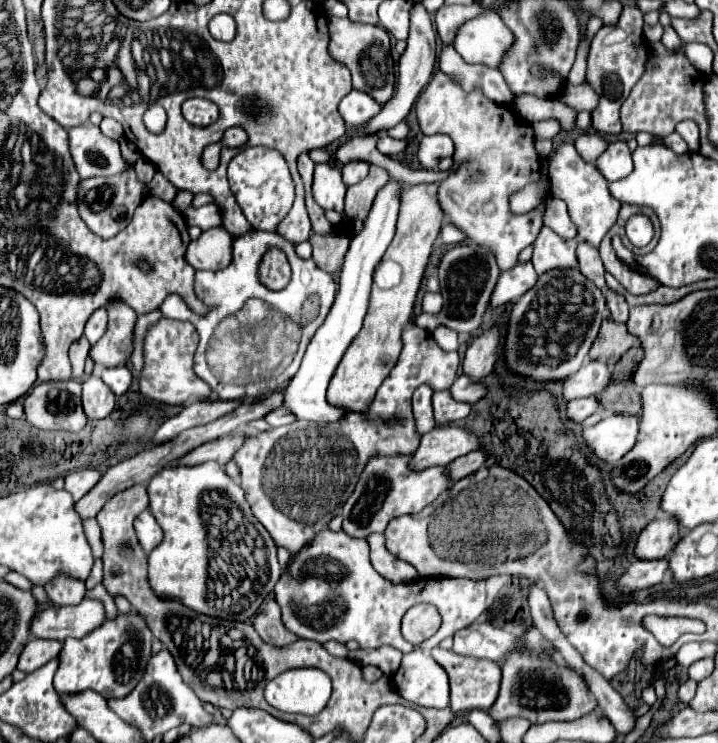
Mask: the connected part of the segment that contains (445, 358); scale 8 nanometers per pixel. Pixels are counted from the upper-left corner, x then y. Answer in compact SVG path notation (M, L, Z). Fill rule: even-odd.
M409 324L403 330L401 340L403 340L403 352L399 356L399 362L379 386L369 410L361 414L353 412L349 416L345 414L339 422L331 422L331 424L295 422L289 426L259 432L257 436L247 436L243 446L233 454L233 460L241 470L241 488L245 490L245 498L251 504L255 518L267 528L275 544L287 548L291 556L299 554L319 532L327 530L331 518L335 518L341 512L341 506L355 490L359 476L365 464L369 462L369 458L415 452L421 440L413 428L413 414L411 414L411 396L415 388L419 388L421 384L429 384L433 392L441 392L451 386L451 380L455 380L459 368L459 354L441 350L433 340L431 332Z

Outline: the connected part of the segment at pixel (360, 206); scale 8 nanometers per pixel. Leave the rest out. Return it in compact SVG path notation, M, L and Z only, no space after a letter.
M371 164L369 174L365 180L361 180L359 184L353 184L347 188L347 198L345 198L345 214L351 220L365 220L373 200L377 196L377 192L389 182L389 174L385 168L379 168L375 164Z

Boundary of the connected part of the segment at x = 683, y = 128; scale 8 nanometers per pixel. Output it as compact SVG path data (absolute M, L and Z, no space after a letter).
M685 120L685 122L679 122L677 124L677 134L683 136L683 140L689 144L689 148L695 152L695 148L699 146L699 128L693 120Z

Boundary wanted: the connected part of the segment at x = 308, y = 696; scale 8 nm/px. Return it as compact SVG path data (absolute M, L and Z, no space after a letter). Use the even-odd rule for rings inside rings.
M313 667L287 670L265 686L265 700L281 710L291 714L315 716L319 714L331 696L330 677Z

